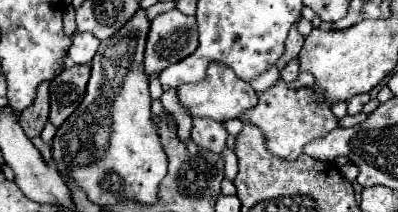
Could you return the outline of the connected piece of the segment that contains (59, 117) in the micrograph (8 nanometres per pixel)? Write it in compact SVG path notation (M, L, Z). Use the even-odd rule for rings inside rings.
M90 66L64 68L50 82L50 122L58 128L82 102L86 84L90 78Z

